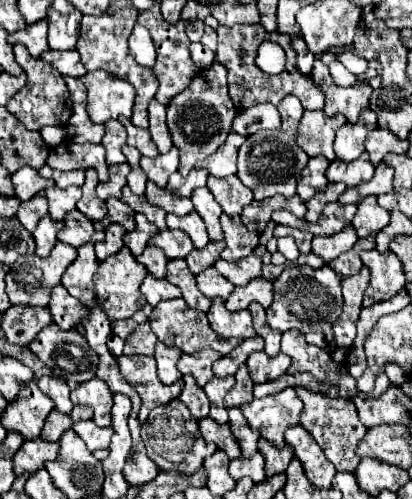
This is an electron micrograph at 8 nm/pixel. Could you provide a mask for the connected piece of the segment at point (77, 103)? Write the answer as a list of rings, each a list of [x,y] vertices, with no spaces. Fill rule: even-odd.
[[[66,77],[66,85],[70,89],[72,99],[72,115],[68,119],[66,133],[70,141],[78,143],[100,143],[104,137],[104,125],[96,125],[90,121],[86,113],[86,87],[80,79]]]

